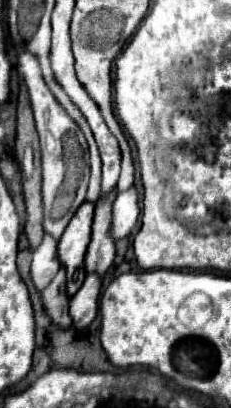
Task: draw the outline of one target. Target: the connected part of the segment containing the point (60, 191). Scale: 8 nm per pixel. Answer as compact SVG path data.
M29 52L19 56L17 64L19 76L23 76L29 88L29 100L35 114L35 124L41 140L41 156L43 156L43 226L53 238L61 238L69 220L77 212L77 208L85 202L85 190L89 184L89 146L81 128L73 124L73 118L65 114L65 108L53 98L49 86L41 78L41 66L37 66L37 58L31 58Z

